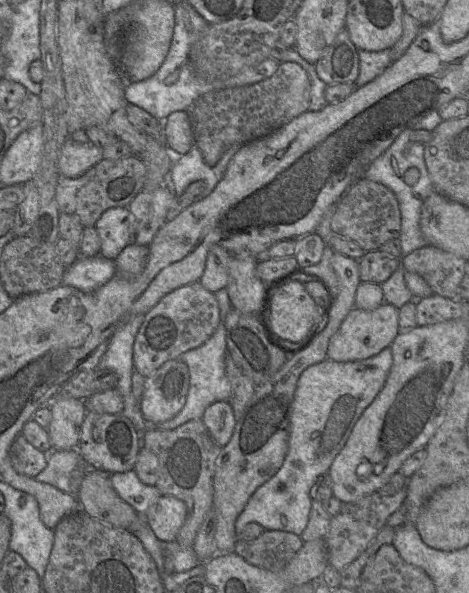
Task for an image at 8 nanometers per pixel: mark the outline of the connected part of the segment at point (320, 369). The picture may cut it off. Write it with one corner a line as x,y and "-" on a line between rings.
386,347
377,355
361,361
336,362
326,358
304,370
297,382
290,405
288,452
278,472
252,494
238,516
235,523
238,538
246,525
251,522
260,524
265,530
281,530
298,536
303,533
309,522
312,508
313,485
321,476
328,473
335,457
346,444
357,420
384,386
392,362
391,348

